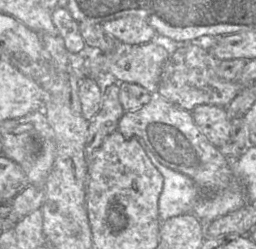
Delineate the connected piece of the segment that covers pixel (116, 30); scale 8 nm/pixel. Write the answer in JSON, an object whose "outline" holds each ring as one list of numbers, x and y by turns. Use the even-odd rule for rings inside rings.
{"outline":[[126,16,102,23,104,30,124,45,142,45,150,42,156,30,138,16]]}

